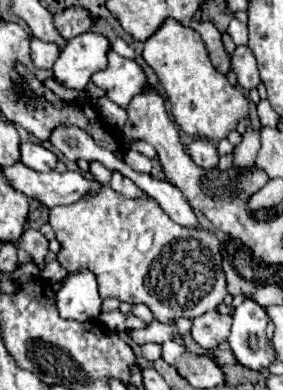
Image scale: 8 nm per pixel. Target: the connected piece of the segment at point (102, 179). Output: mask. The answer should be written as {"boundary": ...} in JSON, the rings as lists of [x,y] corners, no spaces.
{"boundary":[[[92,162],[90,164],[90,174],[94,174],[94,178],[100,184],[108,184],[110,182],[110,176],[112,176],[112,172],[108,168],[104,168],[100,162]]]}

